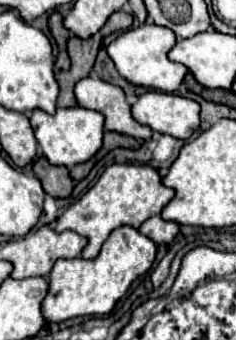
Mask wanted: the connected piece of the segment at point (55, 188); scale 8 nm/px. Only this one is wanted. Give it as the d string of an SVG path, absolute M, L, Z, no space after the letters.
M44 156L34 162L34 174L42 182L44 190L54 198L68 198L72 194L74 182L66 166L52 166Z

